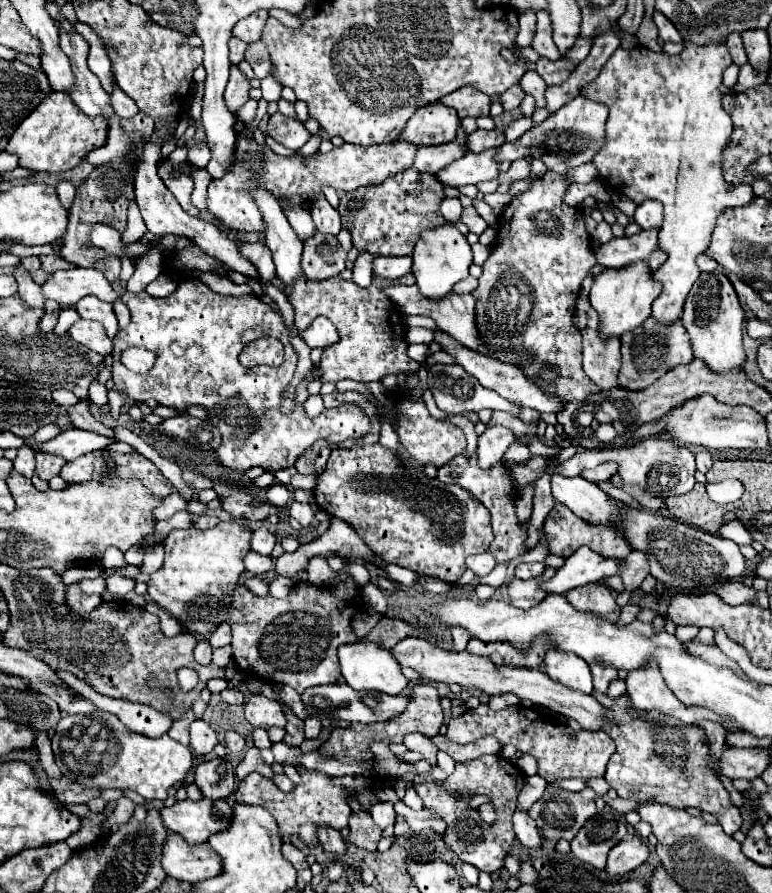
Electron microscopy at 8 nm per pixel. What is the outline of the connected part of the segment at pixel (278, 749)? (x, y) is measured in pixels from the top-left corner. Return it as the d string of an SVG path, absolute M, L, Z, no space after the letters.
M275 743L275 745L272 745L272 751L276 762L280 764L291 763L299 771L301 783L295 785L295 789L291 793L283 793L279 787L273 787L273 781L269 781L261 773L249 773L243 781L239 781L237 803L259 805L263 809L269 809L269 813L275 817L275 821L279 825L281 839L289 841L293 835L297 835L307 847L319 845L317 831L323 825L331 827L331 829L337 829L337 831L347 827L347 821L351 817L351 807L349 807L349 801L347 801L349 789L341 787L341 785L333 785L335 777L331 777L323 771L313 771L313 769L305 769L303 765L299 765L299 757L303 755L303 751L299 747L291 747L291 745L285 745L285 743Z

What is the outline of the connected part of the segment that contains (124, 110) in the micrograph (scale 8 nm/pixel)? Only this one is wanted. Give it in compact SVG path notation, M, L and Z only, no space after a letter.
M119 87L113 89L111 103L113 103L113 109L117 111L117 115L121 115L123 119L133 119L139 113L139 107L135 105L135 101L131 97L127 97Z

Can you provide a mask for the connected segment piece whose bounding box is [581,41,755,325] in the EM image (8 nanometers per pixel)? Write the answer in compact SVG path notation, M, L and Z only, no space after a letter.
M687 41L685 49L679 55L655 53L643 45L637 45L633 49L619 47L603 65L597 79L581 89L583 97L609 107L605 145L591 161L599 171L601 181L605 181L613 191L629 197L635 205L643 203L645 199L657 199L665 207L659 245L661 251L667 253L667 261L653 273L653 279L659 279L663 283L663 291L653 301L651 313L651 317L661 325L671 325L681 319L683 303L693 283L701 275L695 257L709 247L719 213L729 207L745 205L755 197L751 185L731 185L723 177L723 153L725 147L729 147L733 131L731 117L721 103L723 71L729 65L731 55L723 43L709 43L699 47Z

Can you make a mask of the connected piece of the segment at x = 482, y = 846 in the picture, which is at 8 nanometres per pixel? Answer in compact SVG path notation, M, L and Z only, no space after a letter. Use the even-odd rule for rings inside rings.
M487 755L487 757L467 761L467 763L457 763L453 775L449 775L441 783L435 783L435 781L415 783L413 789L421 797L423 807L429 809L431 813L439 815L447 823L447 831L443 835L445 845L463 863L471 863L479 871L493 873L503 865L505 855L511 851L511 845L515 841L511 815L515 811L519 779L523 779L523 775L517 775L515 765L505 763L505 759L501 759L501 757ZM473 795L485 795L491 801L491 805L495 807L495 815L497 815L495 823L485 823L479 815L479 809L469 807Z

